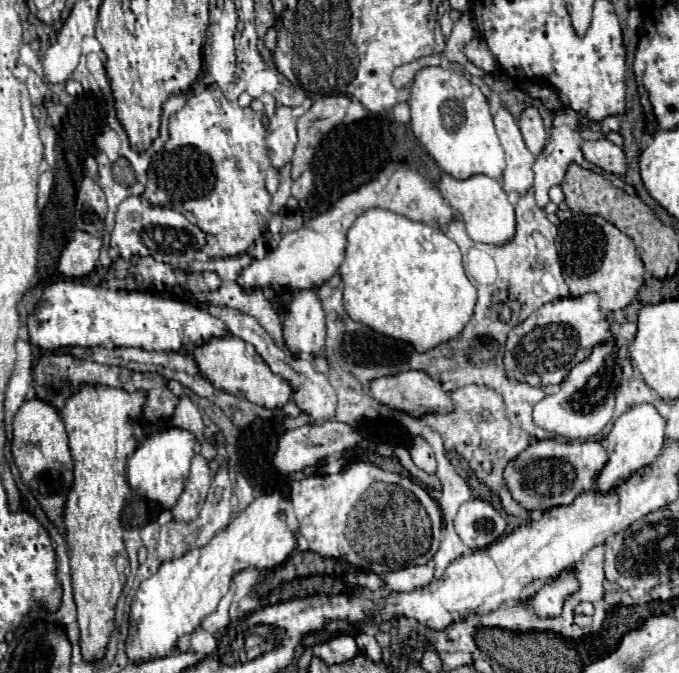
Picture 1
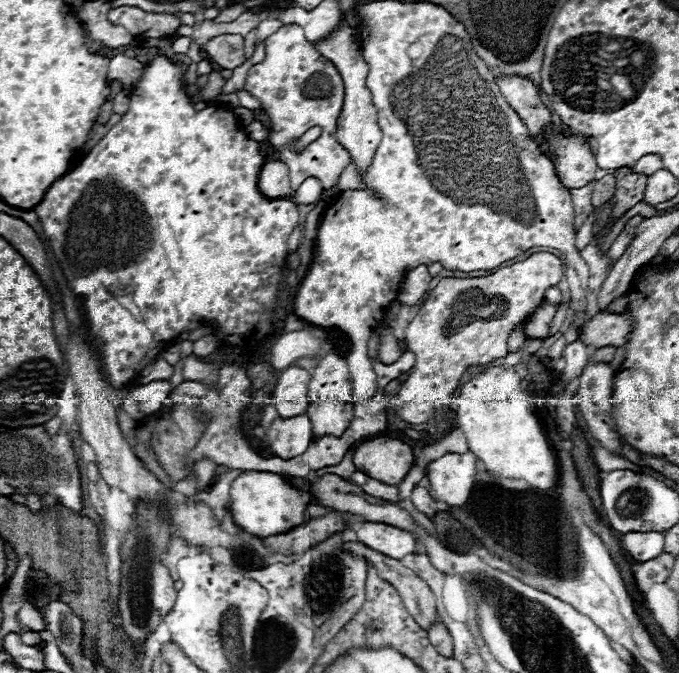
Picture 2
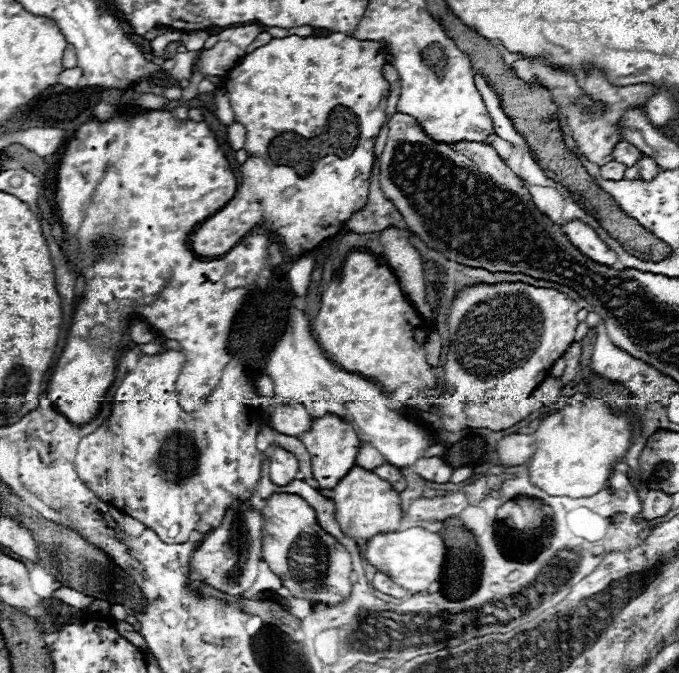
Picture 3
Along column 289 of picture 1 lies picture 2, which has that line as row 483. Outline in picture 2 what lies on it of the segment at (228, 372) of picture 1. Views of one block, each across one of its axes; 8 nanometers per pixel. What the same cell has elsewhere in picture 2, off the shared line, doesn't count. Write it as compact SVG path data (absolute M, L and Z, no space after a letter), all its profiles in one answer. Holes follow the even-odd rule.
M380 436L360 444L354 450L354 464L366 476L388 486L398 486L410 472L414 454L408 444Z

